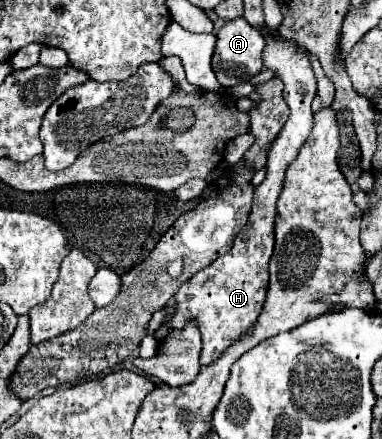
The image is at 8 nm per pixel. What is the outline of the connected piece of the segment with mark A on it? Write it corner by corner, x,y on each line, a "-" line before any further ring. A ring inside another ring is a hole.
244,17
226,21
224,27
218,31
218,43
212,57
212,67
218,77
218,81
224,87
234,87
238,83
246,83
252,77
256,77
262,69
262,51
264,51
264,37
258,29
254,29

